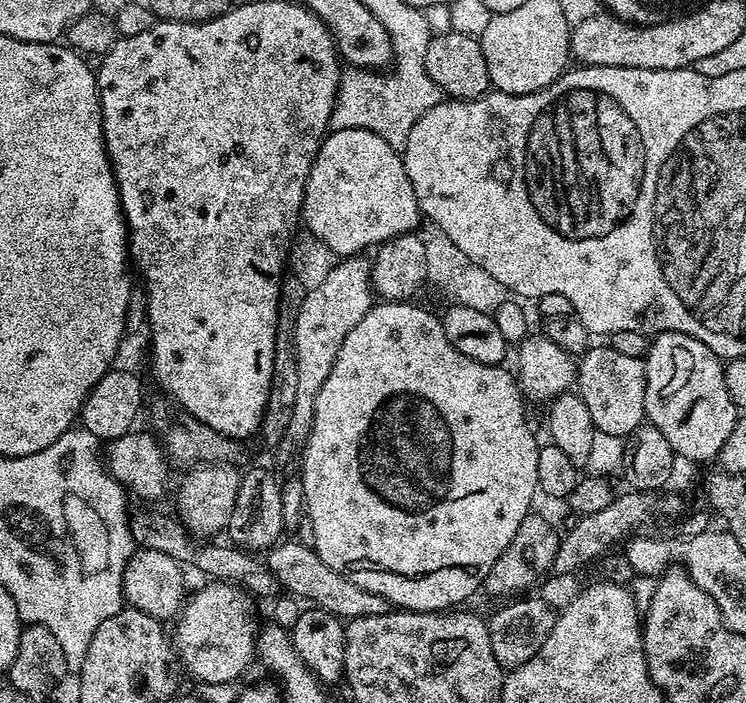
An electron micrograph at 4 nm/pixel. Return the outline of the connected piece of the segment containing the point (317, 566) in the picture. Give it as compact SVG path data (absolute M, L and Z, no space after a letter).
M281 542L276 547L267 549L266 563L286 592L293 592L294 595L308 600L304 602L309 605L333 612L335 616L345 621L354 618L370 618L374 614L386 614L390 611L386 598L378 594L370 594L370 590L362 590L362 586L354 586L354 582L338 574L338 570L330 570L330 566L322 562L322 558L313 547L302 545L299 542L292 542L292 544Z

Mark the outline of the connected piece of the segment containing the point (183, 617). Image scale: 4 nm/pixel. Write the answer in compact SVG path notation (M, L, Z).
M208 582L205 588L185 599L180 615L175 617L176 636L174 632L174 652L179 663L196 680L204 684L228 684L236 680L258 656L258 623L256 612L252 609L253 597L244 588L233 583Z

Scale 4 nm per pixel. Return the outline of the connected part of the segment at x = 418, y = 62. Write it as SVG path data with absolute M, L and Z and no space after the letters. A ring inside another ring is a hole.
M392 44L394 67L387 74L367 68L345 67L340 73L340 88L336 92L336 105L332 111L331 131L370 130L378 134L378 138L386 138L392 148L402 150L410 138L414 122L418 122L426 110L442 103L439 86L434 78L430 78L430 74L426 74L427 45Z

